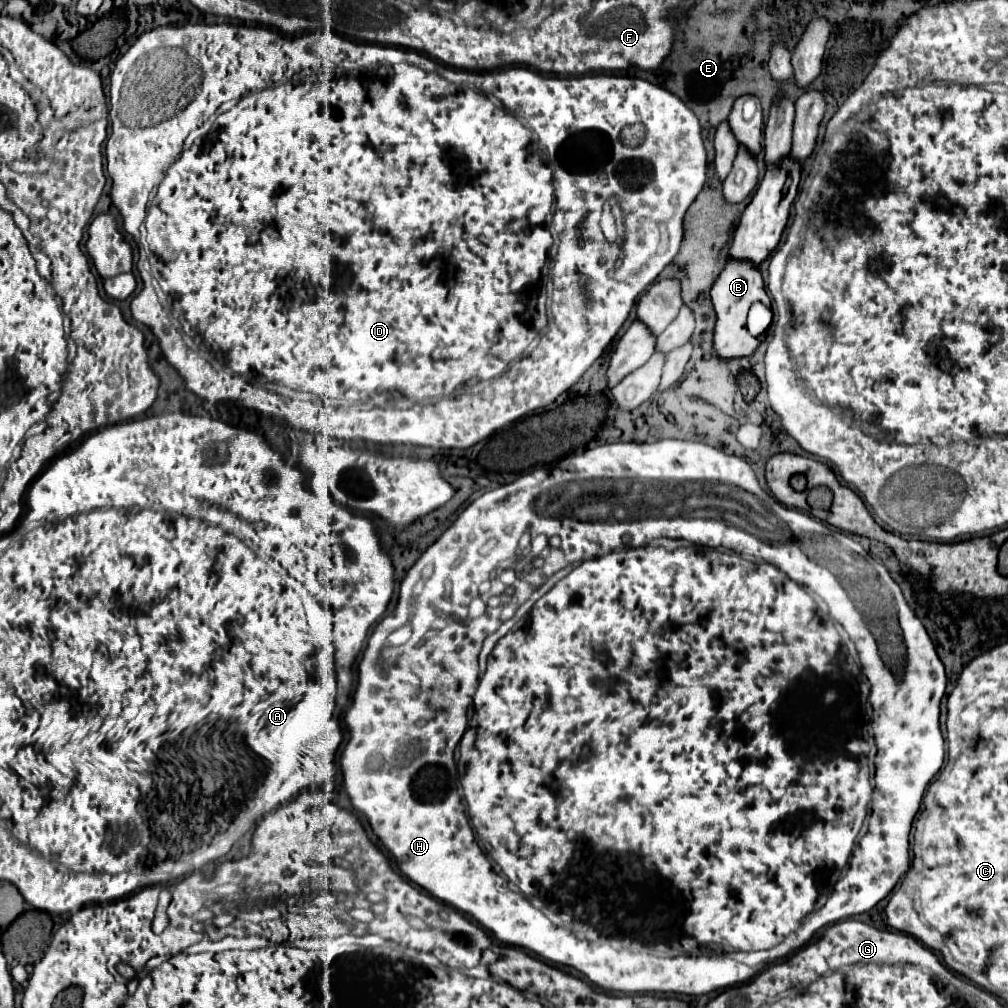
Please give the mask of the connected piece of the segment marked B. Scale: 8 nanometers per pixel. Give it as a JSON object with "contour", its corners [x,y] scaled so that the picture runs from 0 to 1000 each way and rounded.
{"contour":[[[722,258],[720,266],[716,268],[716,272],[712,274],[712,278],[708,280],[706,288],[706,302],[708,308],[712,312],[710,317],[710,327],[708,327],[708,347],[710,353],[714,357],[728,357],[728,355],[738,355],[738,353],[746,353],[748,347],[752,345],[754,337],[746,335],[742,325],[740,325],[740,313],[742,308],[748,300],[756,300],[758,304],[764,306],[764,296],[758,288],[758,280],[756,280],[756,272],[752,266],[744,264],[742,260],[730,260],[730,258]]]}

